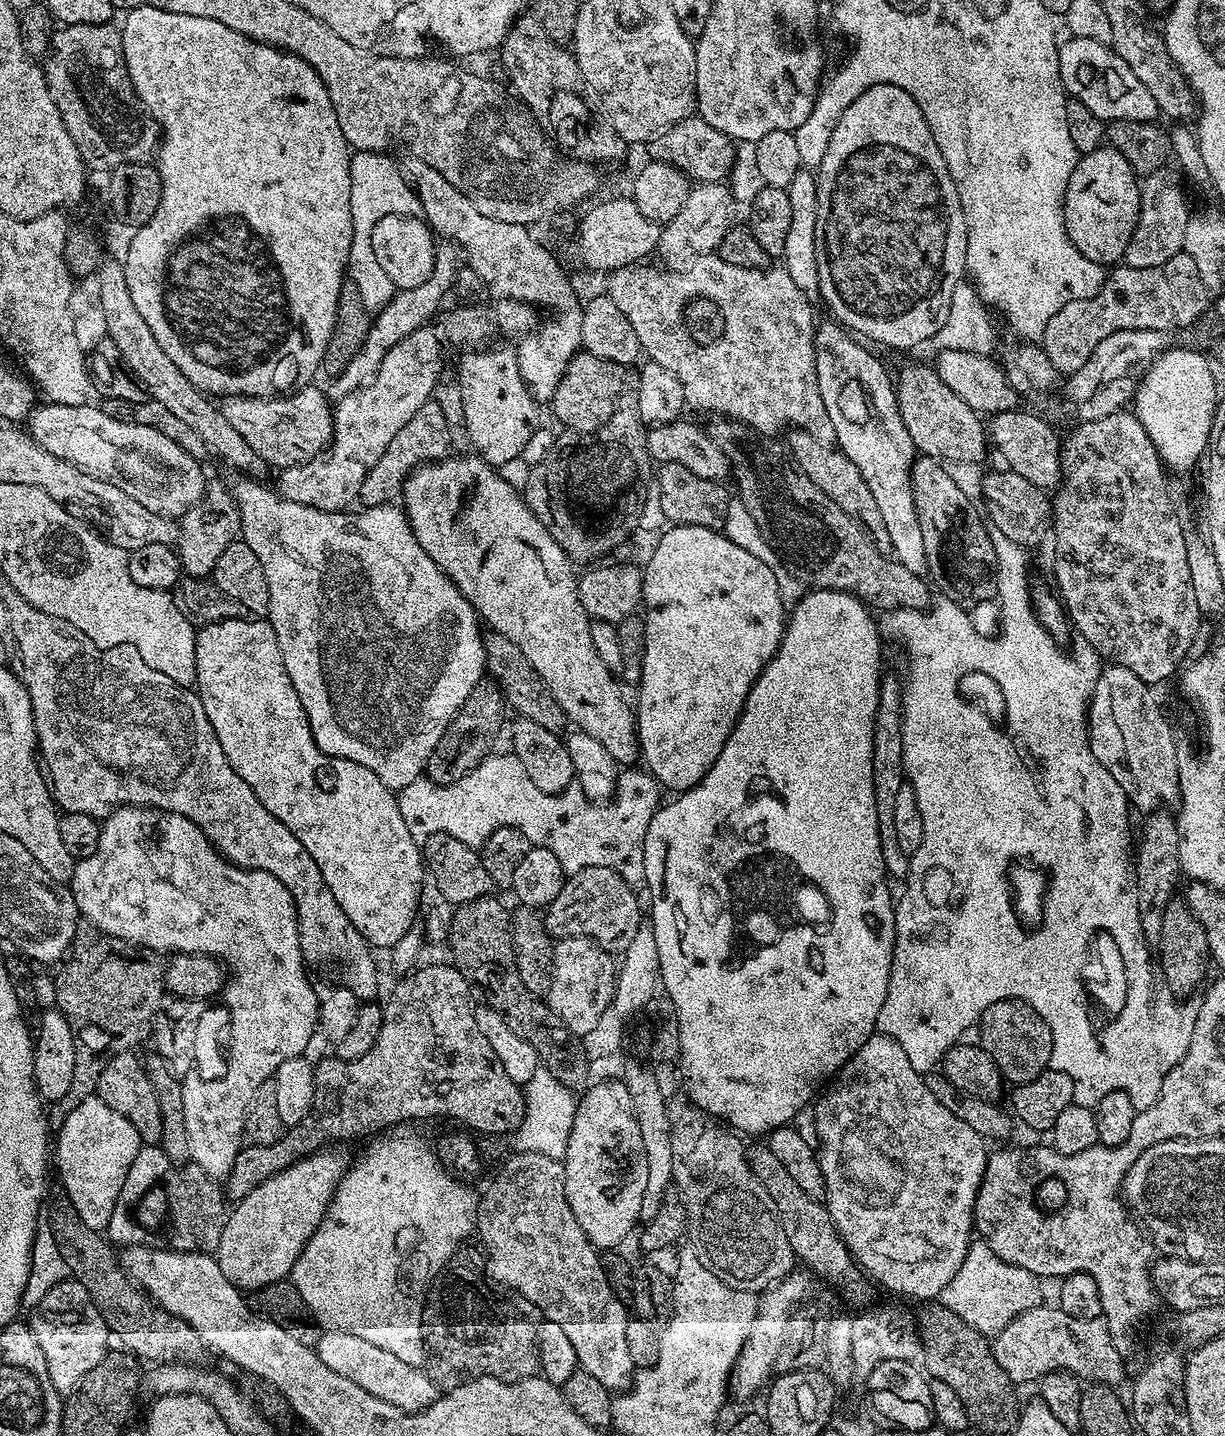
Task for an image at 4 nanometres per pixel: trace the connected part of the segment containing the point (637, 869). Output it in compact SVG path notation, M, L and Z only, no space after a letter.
M493 754L469 774L453 784L436 784L430 779L421 778L410 782L410 786L399 789L396 801L398 810L402 810L402 818L406 821L406 830L418 842L427 842L432 836L453 836L458 842L466 842L466 846L477 850L483 848L486 838L499 828L516 828L526 834L529 845L545 848L562 862L562 870L566 874L575 874L590 866L606 866L618 872L623 880L633 886L644 884L644 843L646 830L650 830L650 818L660 809L662 803L661 785L657 784L651 772L632 766L627 769L626 778L618 784L618 798L603 806L590 806L584 797L584 791L578 786L569 786L563 792L543 792L534 786L530 774L518 762L515 756Z

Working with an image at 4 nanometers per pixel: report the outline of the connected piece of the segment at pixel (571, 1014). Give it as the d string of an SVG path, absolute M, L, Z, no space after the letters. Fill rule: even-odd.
M565 936L552 949L552 981L546 1002L576 1036L583 1038L598 1026L602 1014L613 1007L618 964L613 953L596 945L589 936Z

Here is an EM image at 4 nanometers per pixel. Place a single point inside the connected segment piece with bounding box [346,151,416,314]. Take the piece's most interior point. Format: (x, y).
(378, 189)

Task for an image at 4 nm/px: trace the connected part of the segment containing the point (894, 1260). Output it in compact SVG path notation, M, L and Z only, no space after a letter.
M871 1036L819 1093L815 1108L824 1200L844 1245L877 1285L912 1300L935 1301L974 1243L972 1215L989 1145L934 1098L925 1077L910 1066L906 1050L889 1036Z

